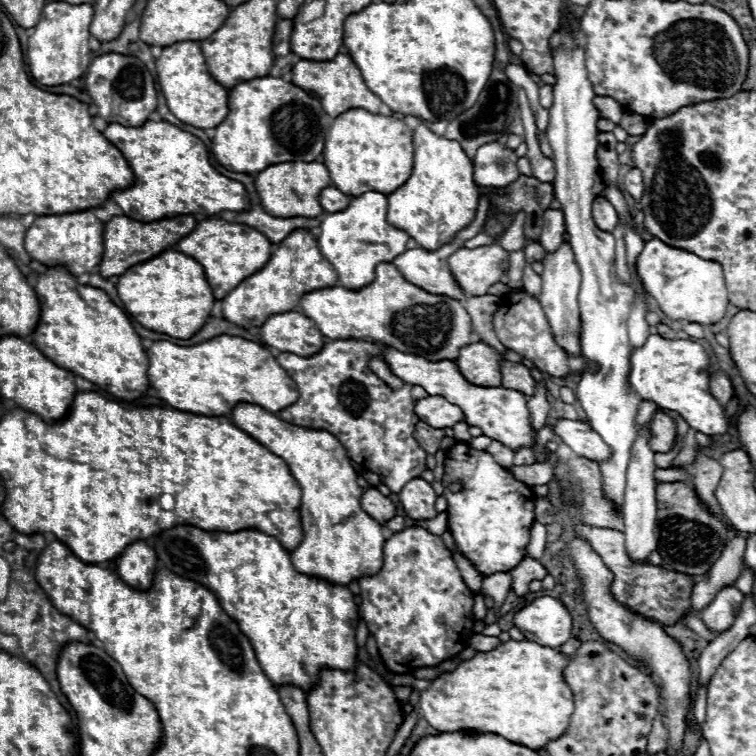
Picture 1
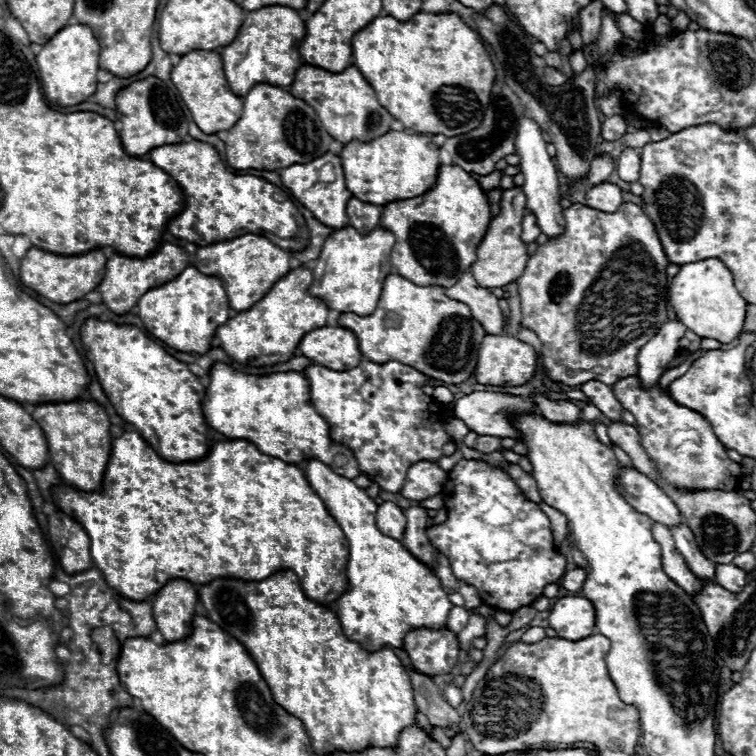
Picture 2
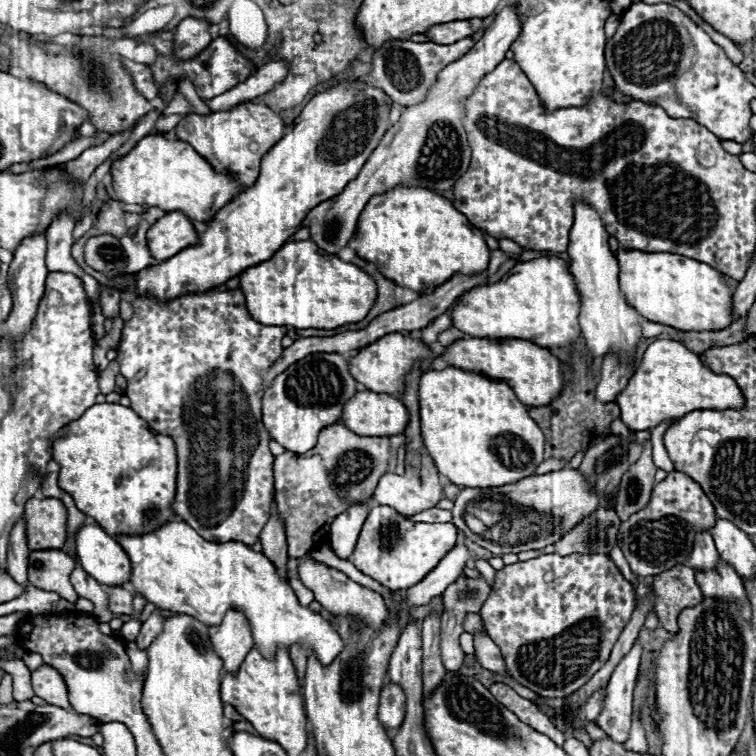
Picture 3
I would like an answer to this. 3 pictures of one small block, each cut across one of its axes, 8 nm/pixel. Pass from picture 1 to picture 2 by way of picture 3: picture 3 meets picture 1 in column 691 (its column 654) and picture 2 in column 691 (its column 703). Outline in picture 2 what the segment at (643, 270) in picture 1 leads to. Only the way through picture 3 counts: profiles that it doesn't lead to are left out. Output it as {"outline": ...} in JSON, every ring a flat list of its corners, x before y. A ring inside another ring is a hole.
{"outline":[[718,258,682,264,678,274,670,280,670,306,688,330,700,338,714,338,718,342,732,342,738,338,748,308,746,300,734,288,732,272]]}

